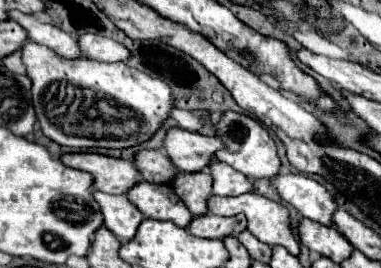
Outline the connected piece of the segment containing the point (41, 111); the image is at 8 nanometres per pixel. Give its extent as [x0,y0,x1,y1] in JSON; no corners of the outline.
[22,42,174,150]

